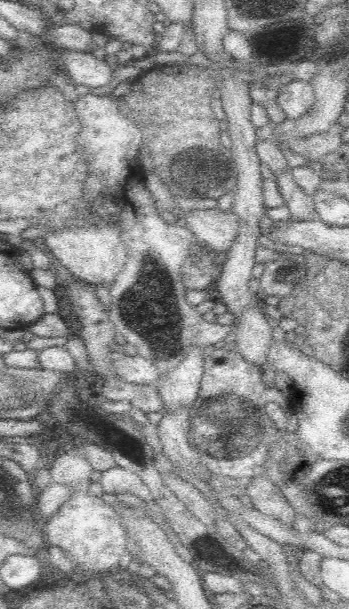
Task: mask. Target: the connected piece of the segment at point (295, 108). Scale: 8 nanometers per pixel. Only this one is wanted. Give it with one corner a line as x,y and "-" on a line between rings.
293,79
290,83
281,86
277,102
286,114
286,118
296,121
315,102
313,85
310,81

